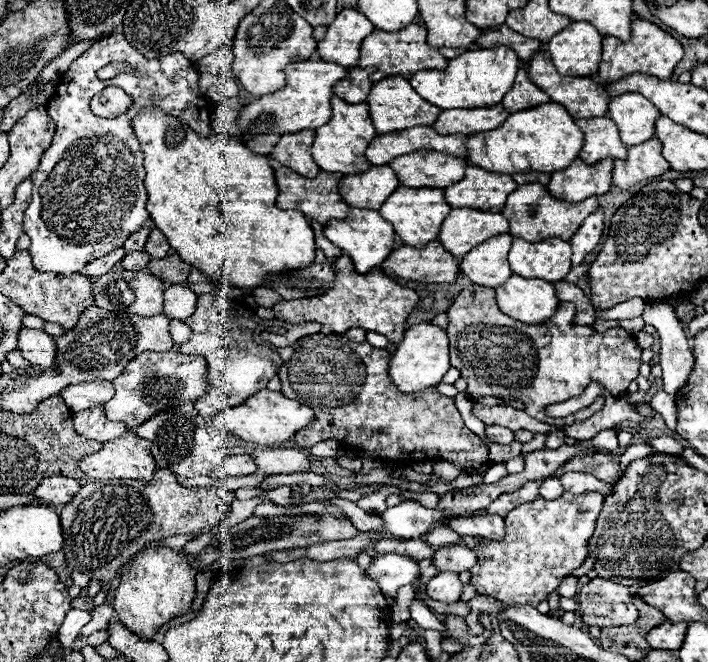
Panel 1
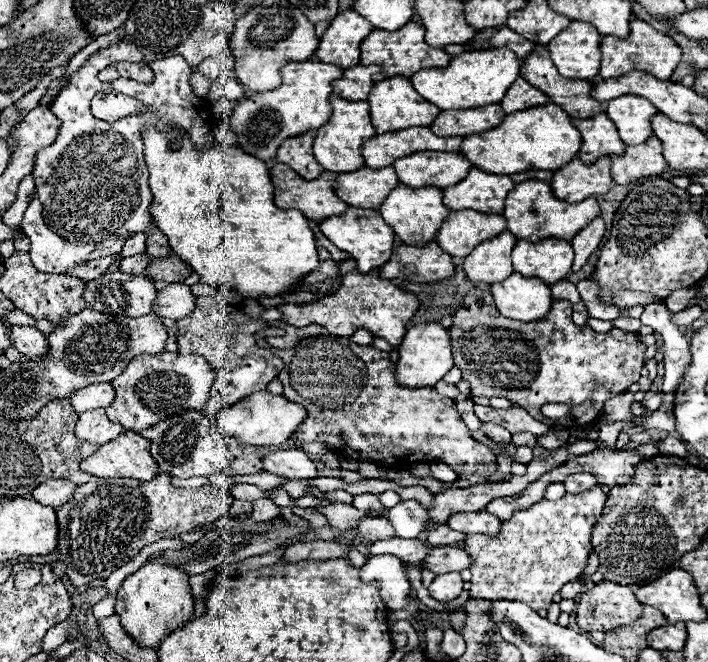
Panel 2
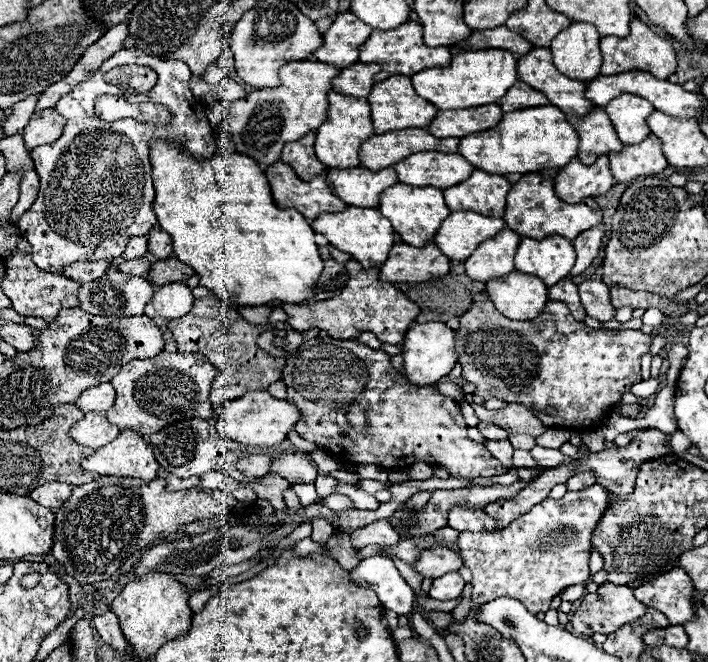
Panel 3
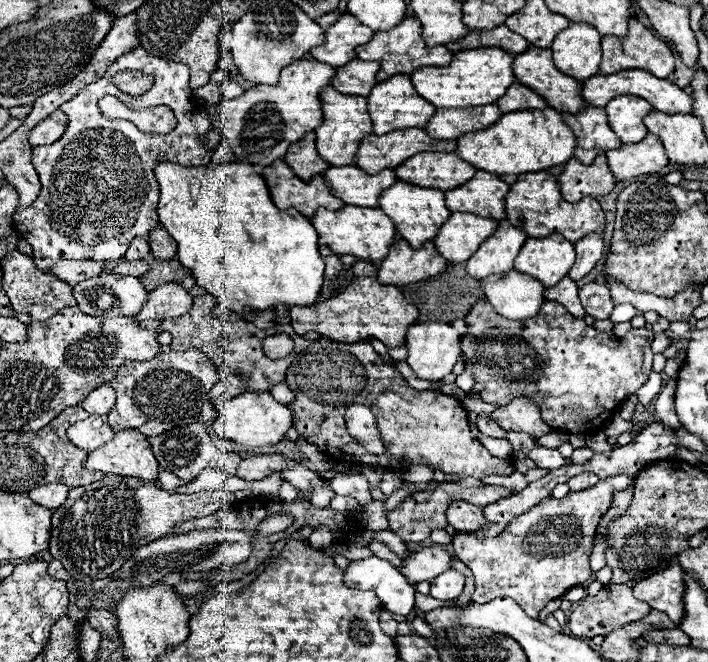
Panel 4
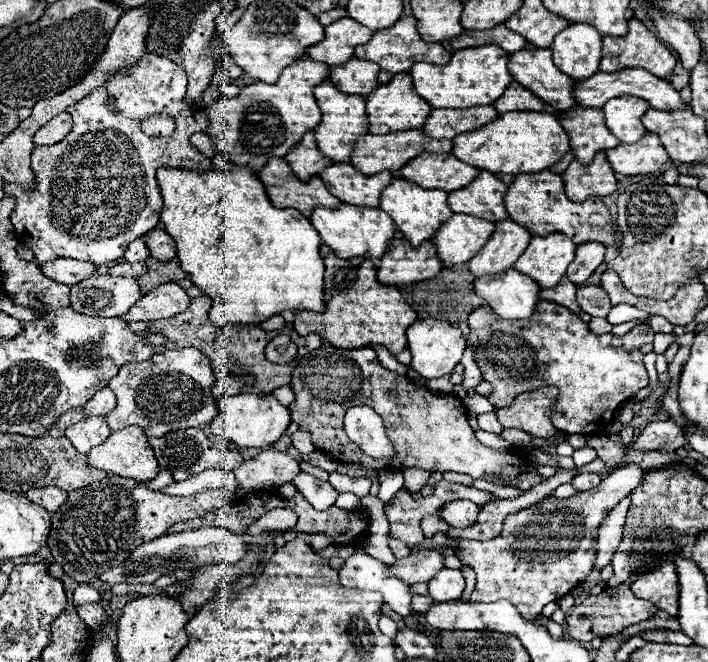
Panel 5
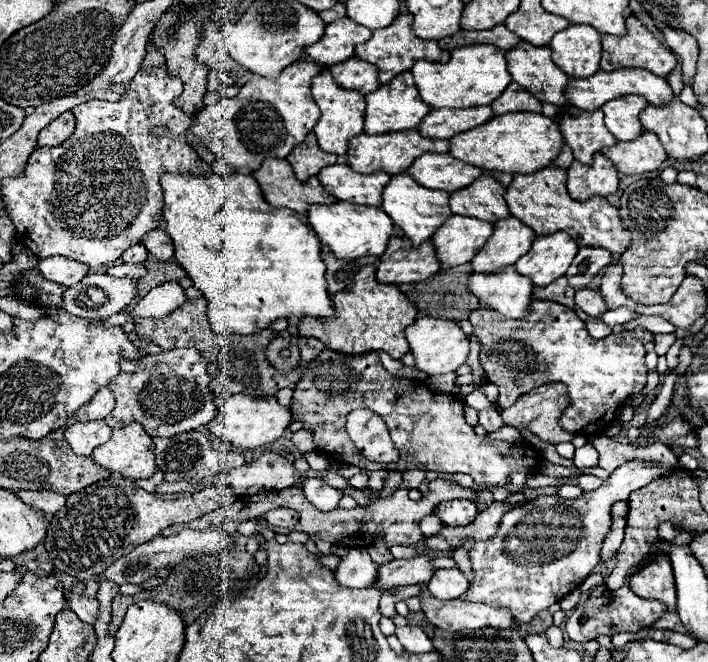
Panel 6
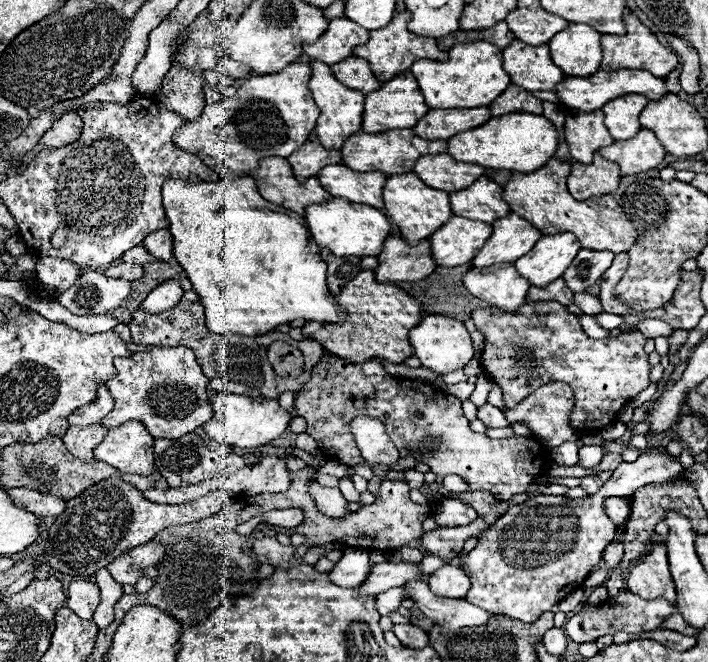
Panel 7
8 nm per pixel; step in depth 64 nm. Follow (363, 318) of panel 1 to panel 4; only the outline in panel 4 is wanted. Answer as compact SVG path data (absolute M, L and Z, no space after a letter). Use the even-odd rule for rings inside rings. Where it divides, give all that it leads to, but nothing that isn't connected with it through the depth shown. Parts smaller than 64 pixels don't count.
M356 262L352 270L354 270L354 280L340 296L318 302L316 306L288 308L292 328L300 336L304 336L306 332L318 332L330 340L344 344L368 342L370 338L376 338L384 342L388 348L402 346L406 340L408 326L414 324L418 318L418 310L404 300L402 292L396 286L378 284L376 280L378 268L372 262Z

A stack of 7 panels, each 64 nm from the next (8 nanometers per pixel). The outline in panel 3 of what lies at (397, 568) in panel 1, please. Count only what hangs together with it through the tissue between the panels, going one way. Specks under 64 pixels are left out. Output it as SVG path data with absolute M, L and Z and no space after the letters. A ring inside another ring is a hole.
M372 556L372 558L360 560L360 564L350 570L350 580L360 584L362 588L376 590L386 610L406 616L414 606L416 594L400 576L400 572L396 570L390 558Z

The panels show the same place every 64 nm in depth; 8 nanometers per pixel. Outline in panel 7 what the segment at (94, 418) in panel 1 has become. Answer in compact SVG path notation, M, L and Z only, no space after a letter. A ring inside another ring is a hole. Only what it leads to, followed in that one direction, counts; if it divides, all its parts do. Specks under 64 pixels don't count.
M102 424L88 426L88 428L70 428L64 434L64 444L82 462L96 462L92 450L96 448L96 444L100 444L104 440L106 432L108 432L108 428L104 428Z

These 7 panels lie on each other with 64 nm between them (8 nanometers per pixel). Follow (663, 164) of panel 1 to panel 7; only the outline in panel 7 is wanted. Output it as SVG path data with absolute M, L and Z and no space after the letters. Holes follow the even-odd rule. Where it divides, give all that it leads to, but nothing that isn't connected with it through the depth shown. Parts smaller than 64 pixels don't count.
M640 130L640 134L636 138L614 142L608 148L600 148L598 154L610 162L616 162L620 166L622 174L630 176L630 174L638 174L638 172L656 168L664 160L666 150L656 140L654 132Z

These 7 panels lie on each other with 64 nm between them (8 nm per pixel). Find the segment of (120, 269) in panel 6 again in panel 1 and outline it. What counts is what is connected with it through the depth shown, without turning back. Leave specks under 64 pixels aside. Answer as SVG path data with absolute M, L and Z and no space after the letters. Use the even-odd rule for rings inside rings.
M130 252L122 258L122 268L128 268L132 272L140 272L140 270L146 270L148 260L150 260L150 254L146 254L146 252Z

